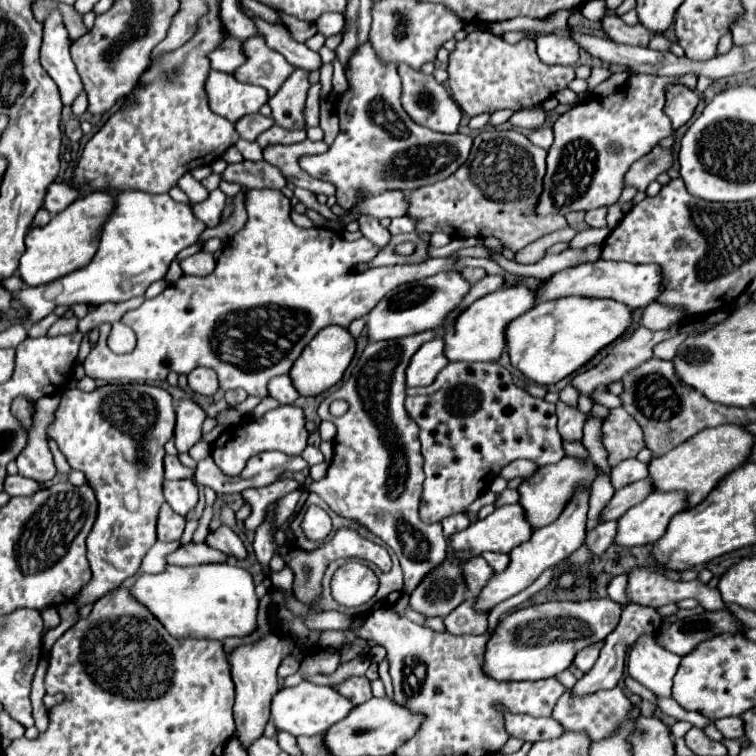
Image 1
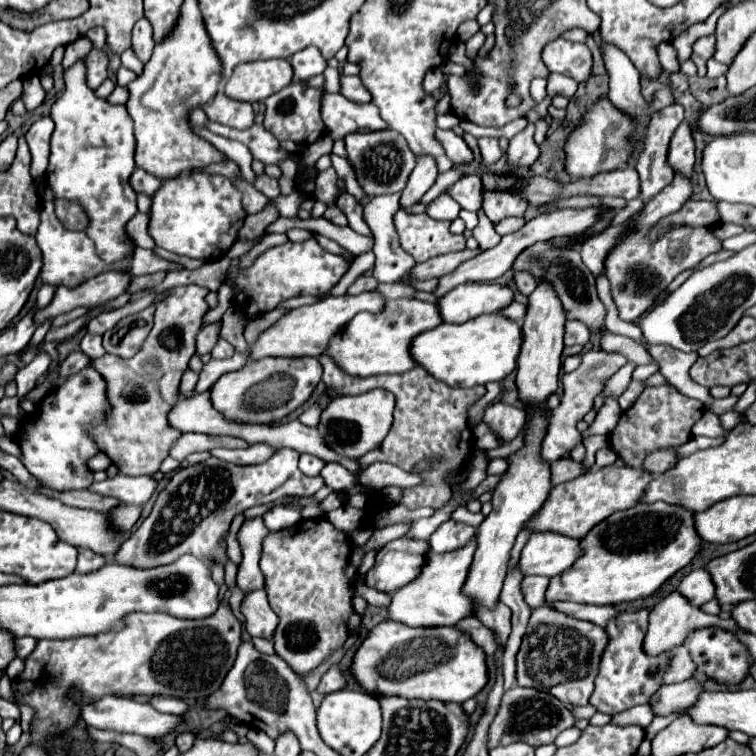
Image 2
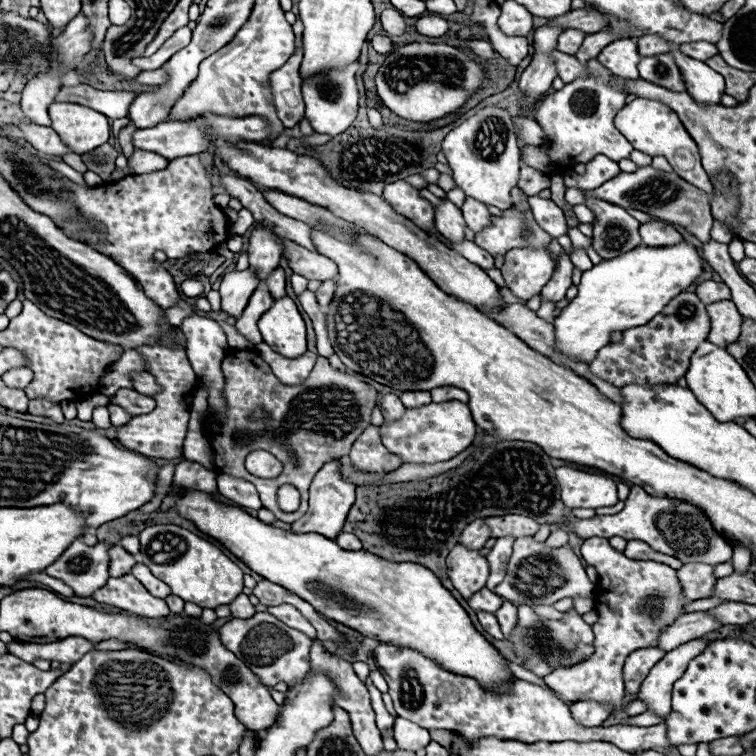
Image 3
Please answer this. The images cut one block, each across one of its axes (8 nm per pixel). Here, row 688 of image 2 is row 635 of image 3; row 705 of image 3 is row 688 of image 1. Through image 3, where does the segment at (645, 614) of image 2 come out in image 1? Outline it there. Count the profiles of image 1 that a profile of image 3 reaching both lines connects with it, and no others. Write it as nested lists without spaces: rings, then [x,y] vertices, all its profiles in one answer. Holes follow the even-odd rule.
[[[618,686],[608,688],[608,690],[598,690],[598,692],[586,694],[586,696],[576,696],[570,690],[566,690],[558,698],[554,712],[552,712],[552,718],[556,718],[564,728],[568,728],[572,732],[586,734],[590,740],[602,740],[602,738],[610,736],[620,726],[620,722],[628,714],[630,706],[632,706],[630,700],[624,696],[622,688],[618,688]]]

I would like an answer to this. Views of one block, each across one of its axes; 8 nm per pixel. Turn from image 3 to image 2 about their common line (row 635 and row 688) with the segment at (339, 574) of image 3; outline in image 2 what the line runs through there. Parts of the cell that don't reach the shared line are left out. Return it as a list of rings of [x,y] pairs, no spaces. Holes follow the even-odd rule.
[[[380,622],[356,650],[352,678],[374,696],[404,696],[406,700],[416,698],[462,704],[482,690],[488,674],[484,652],[454,626],[410,628],[398,622]]]

